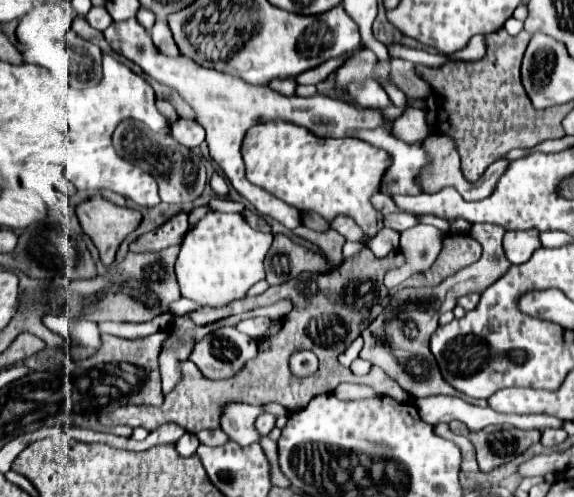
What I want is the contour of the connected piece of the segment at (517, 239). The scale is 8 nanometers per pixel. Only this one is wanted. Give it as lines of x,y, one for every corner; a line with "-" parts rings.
508,231
503,239
504,253
512,265
526,263
538,247
538,231

